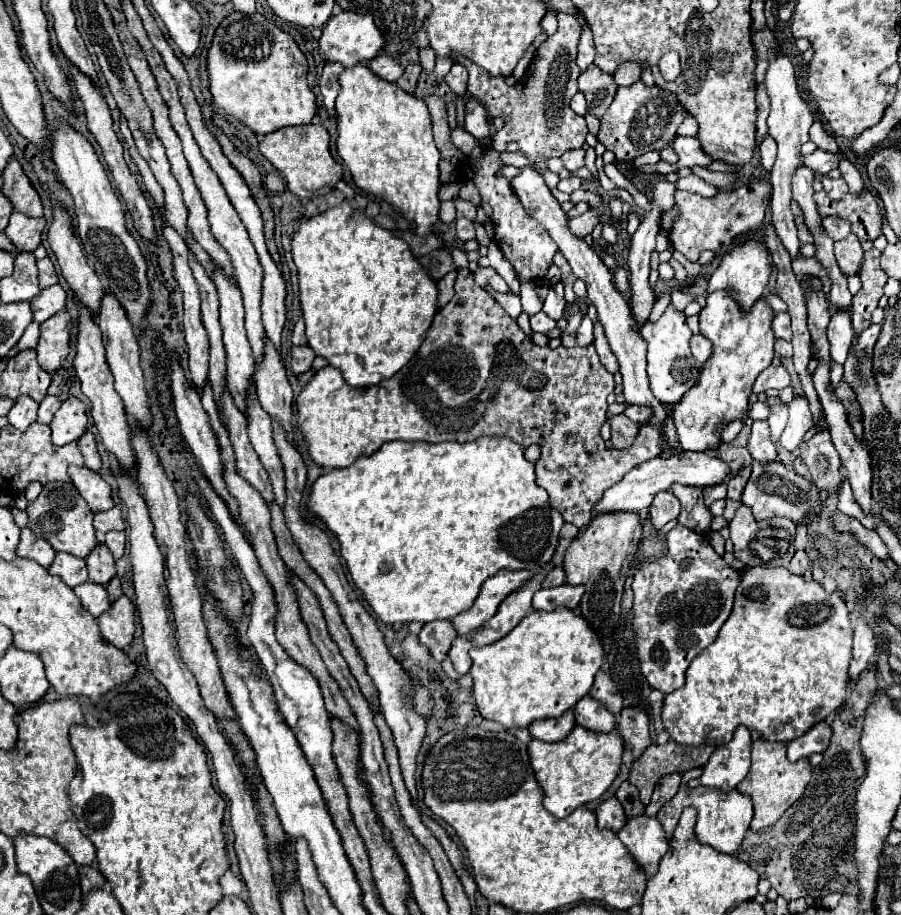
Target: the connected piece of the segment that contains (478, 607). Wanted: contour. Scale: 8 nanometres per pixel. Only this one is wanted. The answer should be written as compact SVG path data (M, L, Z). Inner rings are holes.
M527 569L525 571L499 571L497 575L489 577L483 583L481 593L477 595L473 607L451 619L457 633L465 635L469 631L475 631L479 627L483 627L497 613L501 601L507 595L511 595L513 591L517 591L531 577L533 577L533 573L527 571Z

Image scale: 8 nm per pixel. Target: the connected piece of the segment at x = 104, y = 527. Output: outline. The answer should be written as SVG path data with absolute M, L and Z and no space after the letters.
M113 507L109 511L97 513L95 515L95 529L97 533L103 537L107 531L123 531L125 529L125 521L123 521L123 513L119 507Z

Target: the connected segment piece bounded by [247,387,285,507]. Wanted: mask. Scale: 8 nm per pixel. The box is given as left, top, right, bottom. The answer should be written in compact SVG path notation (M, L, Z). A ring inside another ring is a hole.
M255 387L249 389L247 403L249 403L247 405L247 415L249 415L247 431L249 431L251 445L253 445L255 453L259 455L263 467L267 469L267 475L269 475L269 479L273 483L277 505L285 507L285 471L283 471L283 463L281 463L281 457L279 457L275 441L273 441L271 417L257 403Z

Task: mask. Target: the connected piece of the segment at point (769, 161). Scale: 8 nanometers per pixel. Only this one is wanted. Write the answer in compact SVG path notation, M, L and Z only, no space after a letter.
M767 135L759 147L761 151L761 165L765 171L771 171L773 163L775 163L775 157L777 157L777 145L773 143L773 139Z

